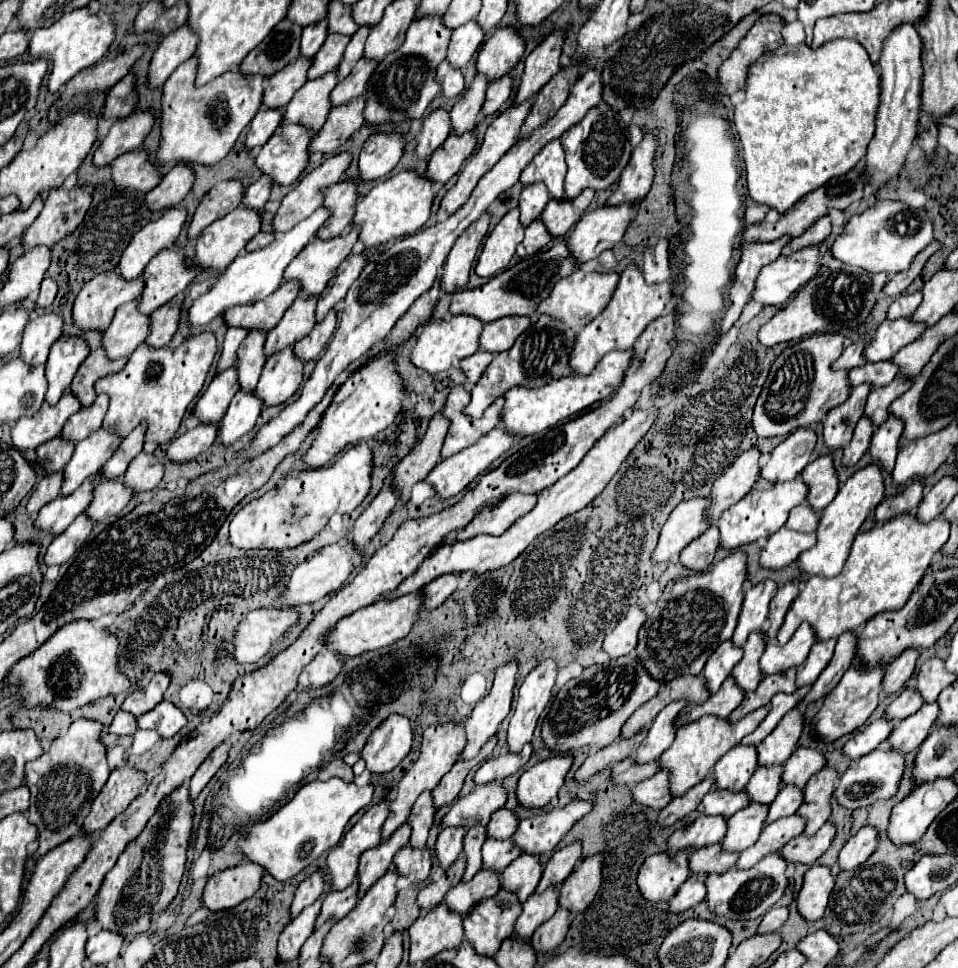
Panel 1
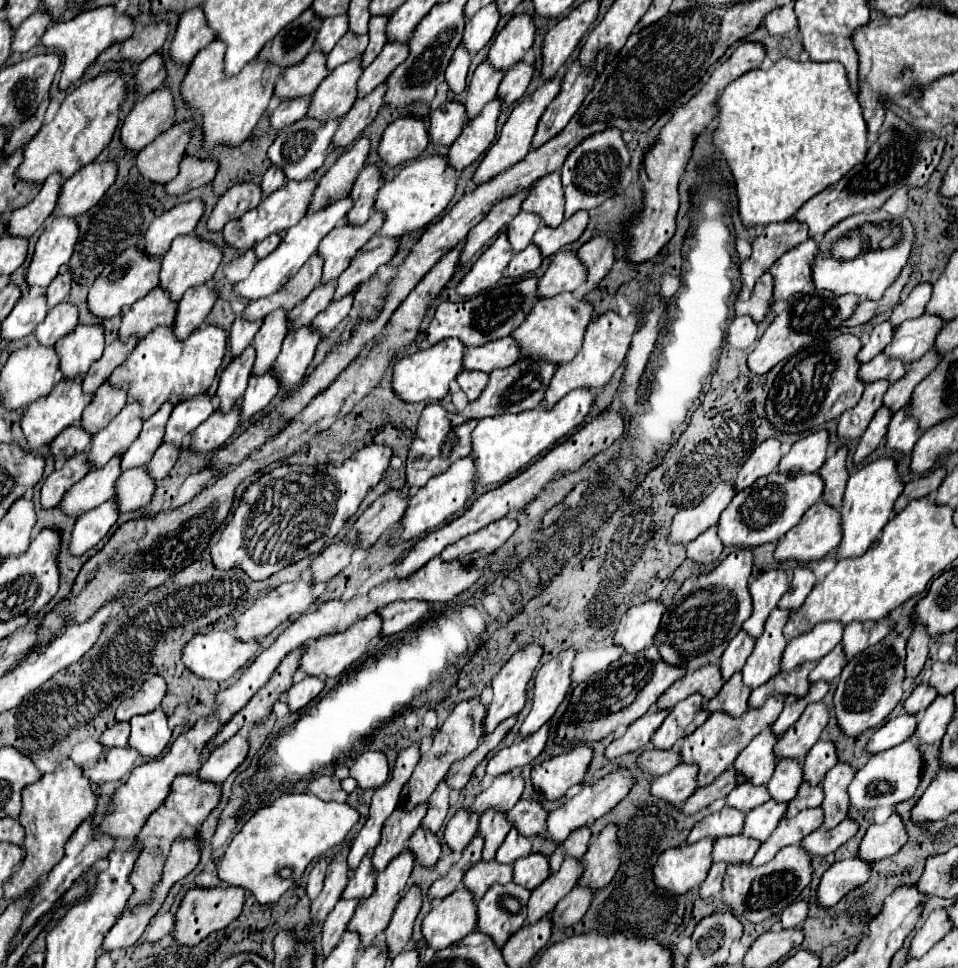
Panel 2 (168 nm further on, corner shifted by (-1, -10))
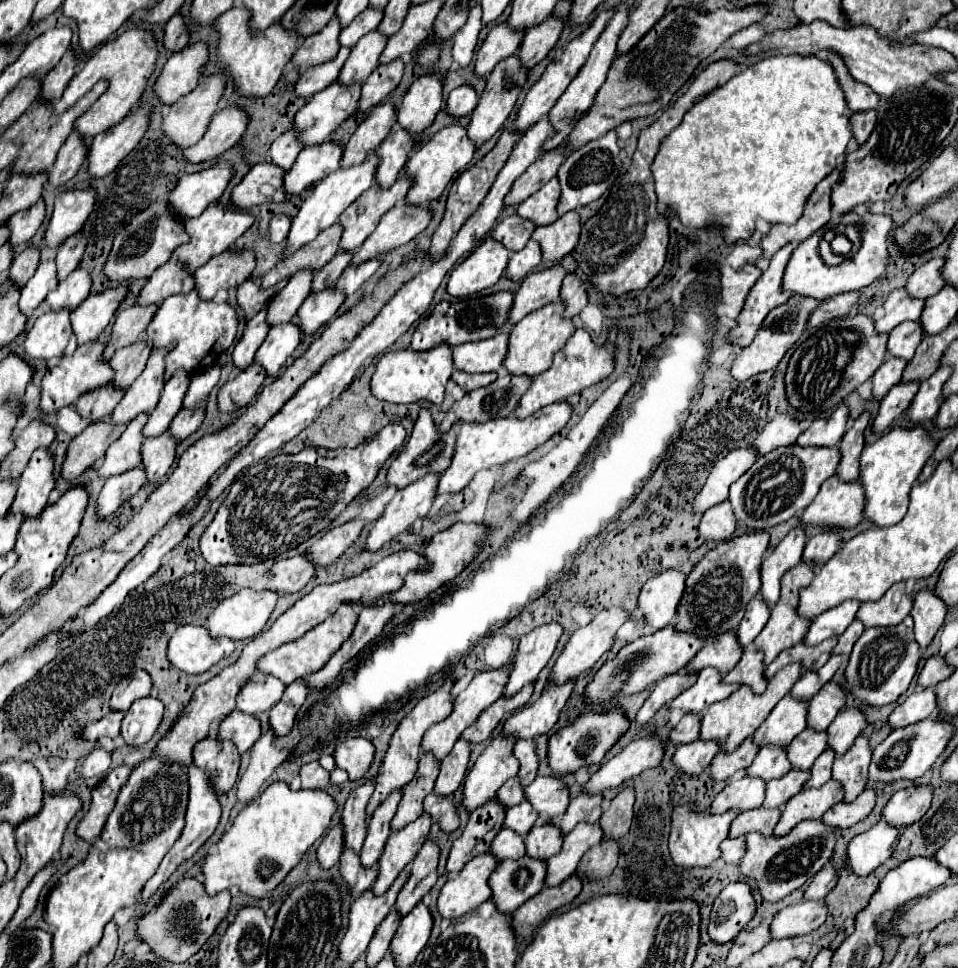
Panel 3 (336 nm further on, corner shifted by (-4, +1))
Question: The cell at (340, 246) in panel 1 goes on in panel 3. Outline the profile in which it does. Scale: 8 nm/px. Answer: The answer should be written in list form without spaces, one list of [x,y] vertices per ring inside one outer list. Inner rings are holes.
[[[400,177],[390,189],[380,191],[372,185],[372,189],[364,191],[360,199],[356,199],[342,215],[340,215],[340,225],[342,225],[342,239],[340,239],[340,249],[342,251],[352,251],[358,249],[364,243],[364,237],[376,229],[380,217],[388,213],[394,205],[402,203],[406,193],[408,193],[410,181]]]

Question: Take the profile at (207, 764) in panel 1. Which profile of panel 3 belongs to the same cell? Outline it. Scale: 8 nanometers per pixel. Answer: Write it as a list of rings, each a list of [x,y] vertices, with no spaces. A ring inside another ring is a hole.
[[[234,711],[220,723],[220,741],[232,741],[238,747],[238,753],[244,755],[260,737],[260,721],[252,715]]]

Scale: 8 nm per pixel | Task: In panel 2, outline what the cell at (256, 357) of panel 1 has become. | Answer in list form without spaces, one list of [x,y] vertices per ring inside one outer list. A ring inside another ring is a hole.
[[[279,308],[279,310],[273,310],[269,316],[265,316],[263,326],[259,328],[255,342],[253,342],[253,346],[257,350],[253,372],[261,374],[271,368],[271,364],[275,362],[275,358],[281,352],[285,334],[287,334],[287,312],[285,310]]]

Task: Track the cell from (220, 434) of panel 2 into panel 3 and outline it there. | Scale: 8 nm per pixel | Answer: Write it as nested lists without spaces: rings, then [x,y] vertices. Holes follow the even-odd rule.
[[[252,363],[252,367],[238,373],[218,391],[218,409],[228,415],[232,415],[236,411],[240,413],[242,409],[246,409],[250,405],[250,401],[256,399],[264,379],[266,379],[264,369],[260,369],[260,365],[256,365],[256,363]]]

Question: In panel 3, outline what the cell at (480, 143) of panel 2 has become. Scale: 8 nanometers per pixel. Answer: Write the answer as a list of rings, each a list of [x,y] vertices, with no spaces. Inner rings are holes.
[[[510,55],[504,61],[500,61],[500,65],[496,65],[496,69],[492,71],[492,75],[486,83],[484,93],[480,95],[480,101],[478,101],[476,109],[472,111],[472,117],[470,117],[470,123],[468,123],[468,139],[470,141],[474,141],[476,145],[482,145],[502,127],[502,123],[506,121],[506,117],[514,109],[514,103],[520,95],[520,89],[526,83],[526,75],[528,75],[528,71],[520,65],[518,55]]]

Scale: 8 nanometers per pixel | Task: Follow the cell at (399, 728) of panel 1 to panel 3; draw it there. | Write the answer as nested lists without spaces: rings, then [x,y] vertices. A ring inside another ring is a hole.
[[[346,739],[334,751],[336,765],[348,771],[350,781],[360,781],[374,761],[374,745],[368,739]]]

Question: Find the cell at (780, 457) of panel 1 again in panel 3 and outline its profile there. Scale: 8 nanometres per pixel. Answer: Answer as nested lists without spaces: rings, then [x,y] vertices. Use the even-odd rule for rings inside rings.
[[[842,403],[830,417],[816,419],[796,441],[804,447],[836,447],[846,431],[848,407]]]

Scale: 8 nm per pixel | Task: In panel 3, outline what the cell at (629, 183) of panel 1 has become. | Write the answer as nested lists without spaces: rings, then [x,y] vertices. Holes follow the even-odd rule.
[[[572,271],[564,277],[562,291],[560,291],[560,299],[566,301],[566,313],[564,315],[574,317],[588,305],[586,285],[588,285],[588,279],[580,277],[576,271]]]

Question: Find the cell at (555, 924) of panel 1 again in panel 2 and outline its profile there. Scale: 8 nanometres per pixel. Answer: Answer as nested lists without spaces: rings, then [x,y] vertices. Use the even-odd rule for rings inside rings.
[[[575,886],[565,898],[559,900],[557,908],[553,910],[553,926],[565,928],[581,920],[593,900],[593,890],[587,886]]]

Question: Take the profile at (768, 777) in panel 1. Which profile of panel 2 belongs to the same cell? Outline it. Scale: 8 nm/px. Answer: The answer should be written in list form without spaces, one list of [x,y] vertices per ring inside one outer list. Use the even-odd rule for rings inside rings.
[[[783,758],[777,762],[775,772],[771,776],[771,780],[767,782],[767,788],[771,792],[773,800],[779,802],[789,802],[797,796],[799,786],[803,784],[803,770],[801,770],[801,762],[799,760],[791,760],[791,758]]]

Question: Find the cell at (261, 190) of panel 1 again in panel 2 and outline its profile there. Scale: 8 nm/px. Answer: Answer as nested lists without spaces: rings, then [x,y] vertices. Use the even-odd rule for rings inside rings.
[[[271,164],[267,168],[267,172],[263,174],[263,182],[261,182],[261,188],[263,188],[263,194],[269,196],[271,192],[275,192],[277,188],[281,188],[285,182],[285,172],[281,168],[277,168],[275,164]]]

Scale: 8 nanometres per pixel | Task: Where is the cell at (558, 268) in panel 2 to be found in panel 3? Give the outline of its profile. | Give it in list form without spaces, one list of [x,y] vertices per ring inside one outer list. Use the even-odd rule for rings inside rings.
[[[560,263],[530,273],[530,275],[522,281],[520,289],[516,291],[514,307],[512,307],[512,313],[510,313],[508,321],[510,321],[510,323],[520,321],[524,315],[532,313],[534,309],[540,309],[540,307],[544,307],[546,303],[558,301],[558,299],[560,299],[562,279],[564,279],[566,275],[568,275],[568,271],[566,271]]]

